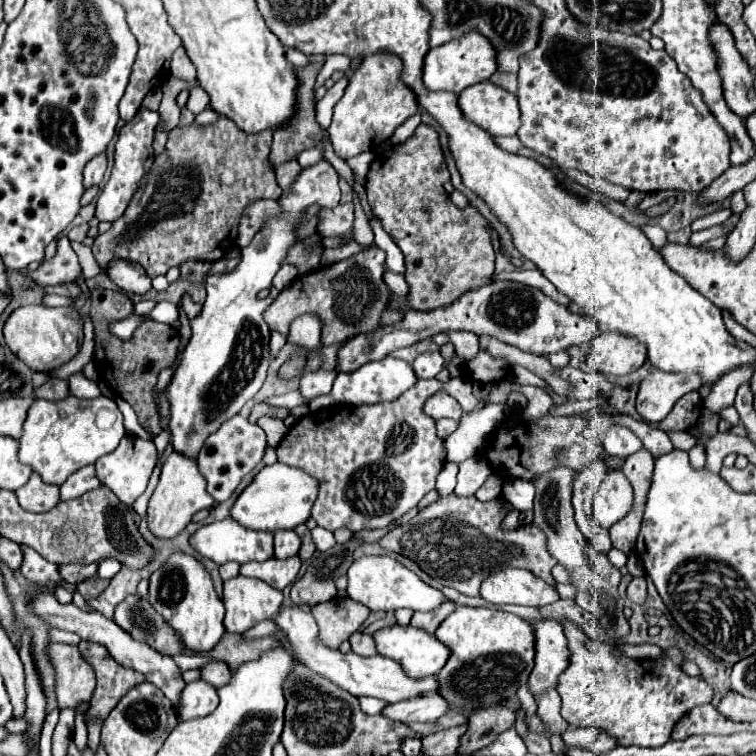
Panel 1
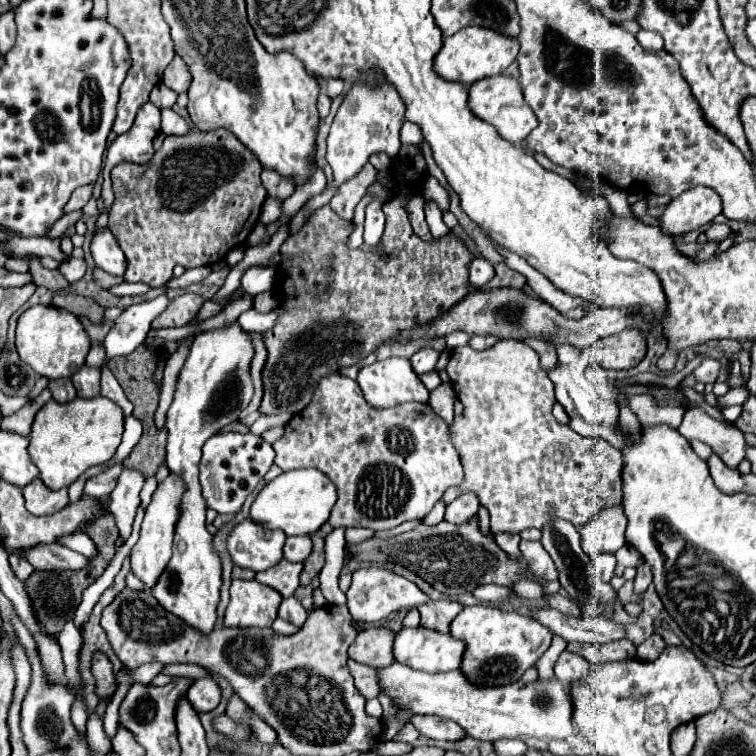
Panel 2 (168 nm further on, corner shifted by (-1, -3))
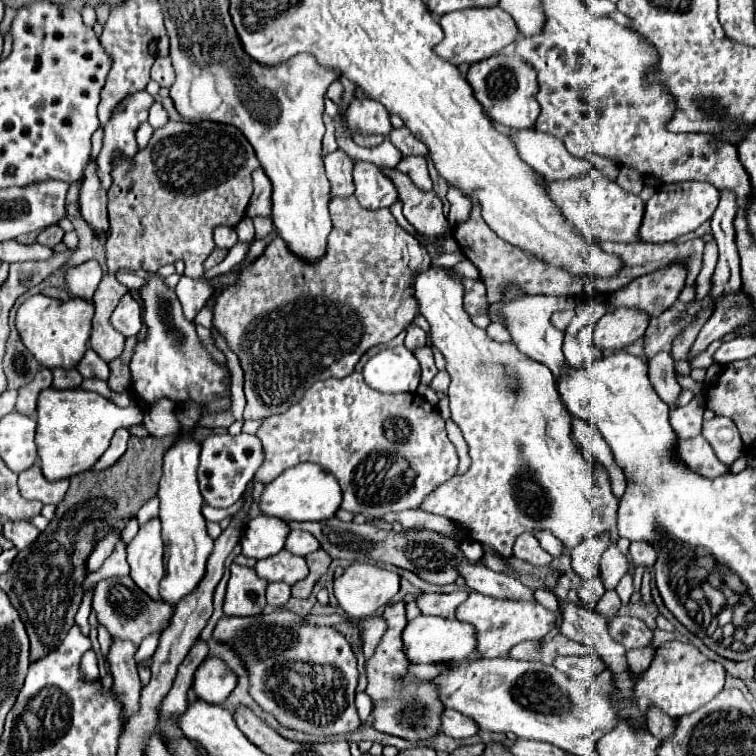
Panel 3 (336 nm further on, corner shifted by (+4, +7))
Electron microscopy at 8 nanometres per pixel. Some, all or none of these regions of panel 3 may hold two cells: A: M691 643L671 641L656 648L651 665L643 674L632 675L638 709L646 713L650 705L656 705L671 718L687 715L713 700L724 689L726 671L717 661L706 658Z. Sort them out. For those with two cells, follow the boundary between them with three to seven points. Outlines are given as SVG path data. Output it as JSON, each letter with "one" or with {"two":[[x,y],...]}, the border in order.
{"A":"one"}

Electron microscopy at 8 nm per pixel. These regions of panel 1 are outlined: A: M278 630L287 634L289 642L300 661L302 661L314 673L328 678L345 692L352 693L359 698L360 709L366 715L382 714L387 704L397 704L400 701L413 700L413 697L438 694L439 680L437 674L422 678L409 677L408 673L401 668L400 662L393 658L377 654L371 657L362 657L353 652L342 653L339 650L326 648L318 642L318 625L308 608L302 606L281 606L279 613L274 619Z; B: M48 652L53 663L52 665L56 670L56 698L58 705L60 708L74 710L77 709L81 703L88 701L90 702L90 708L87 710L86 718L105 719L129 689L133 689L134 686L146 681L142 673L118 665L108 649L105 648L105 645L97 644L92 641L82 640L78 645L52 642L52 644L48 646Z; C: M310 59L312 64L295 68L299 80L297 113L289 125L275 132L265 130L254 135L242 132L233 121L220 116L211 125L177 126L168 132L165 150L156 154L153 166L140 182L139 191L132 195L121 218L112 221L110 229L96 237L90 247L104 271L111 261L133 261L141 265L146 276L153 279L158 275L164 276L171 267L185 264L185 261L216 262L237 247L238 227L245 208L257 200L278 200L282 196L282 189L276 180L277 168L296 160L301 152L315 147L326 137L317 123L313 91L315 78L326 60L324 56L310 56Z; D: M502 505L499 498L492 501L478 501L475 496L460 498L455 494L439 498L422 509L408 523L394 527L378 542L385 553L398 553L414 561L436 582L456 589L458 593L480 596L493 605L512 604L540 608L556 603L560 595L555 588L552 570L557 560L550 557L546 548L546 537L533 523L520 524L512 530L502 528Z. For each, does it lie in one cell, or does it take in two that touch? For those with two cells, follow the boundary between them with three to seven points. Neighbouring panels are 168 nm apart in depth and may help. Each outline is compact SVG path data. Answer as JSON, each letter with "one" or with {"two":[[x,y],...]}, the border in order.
{"A":{"two":[[359,698],[361,696],[373,696],[377,699],[382,699],[386,704]]},"B":{"two":[[78,645],[80,654],[88,662],[95,674],[95,687],[89,699],[90,701]]},"C":{"two":[[272,132],[267,160],[269,166],[274,171]]},"D":{"two":[[554,586],[524,568],[506,567],[492,572],[480,584],[479,595]]}}

